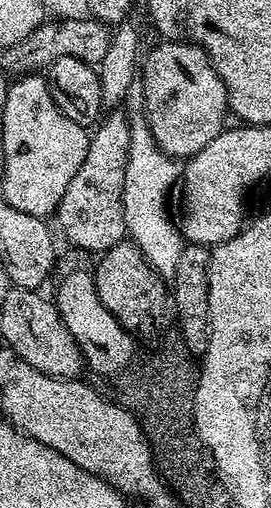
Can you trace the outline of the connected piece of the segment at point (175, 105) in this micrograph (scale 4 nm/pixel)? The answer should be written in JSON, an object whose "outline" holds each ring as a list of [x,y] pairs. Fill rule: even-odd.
{"outline":[[[162,40],[159,43],[150,55],[147,58],[145,55],[140,62],[144,117],[150,126],[156,144],[165,154],[179,160],[189,160],[193,154],[200,152],[200,148],[204,148],[204,144],[216,140],[218,133],[223,130],[222,125],[228,111],[224,80],[220,80],[209,56],[200,46],[195,46],[192,42],[171,42],[169,40]]]}

